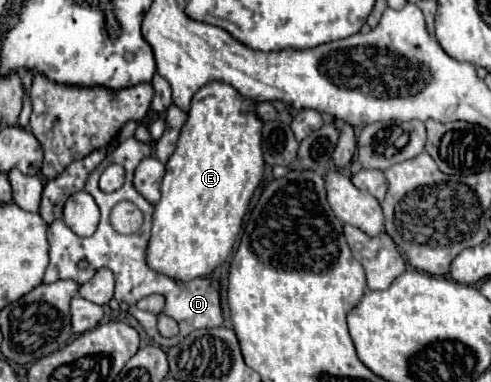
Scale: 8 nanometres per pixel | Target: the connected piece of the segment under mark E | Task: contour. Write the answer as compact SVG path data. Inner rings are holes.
M213 81L195 93L177 149L165 165L167 171L161 183L161 199L153 207L153 229L145 255L147 265L155 273L187 283L197 277L209 277L213 269L229 257L251 195L263 179L261 127L263 121L255 117L255 103L241 97L231 85Z

